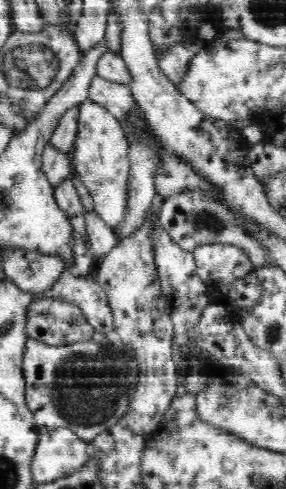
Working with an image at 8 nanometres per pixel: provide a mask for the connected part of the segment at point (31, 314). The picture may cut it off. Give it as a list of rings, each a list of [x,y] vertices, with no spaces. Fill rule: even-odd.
[[[52,298],[29,305],[27,330],[29,338],[59,346],[91,342],[96,331],[78,306]]]

